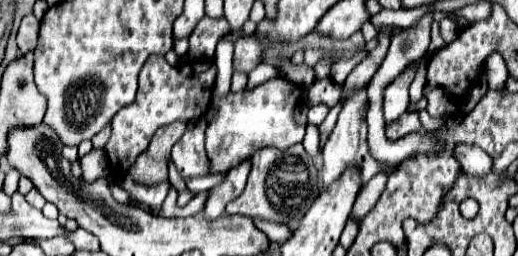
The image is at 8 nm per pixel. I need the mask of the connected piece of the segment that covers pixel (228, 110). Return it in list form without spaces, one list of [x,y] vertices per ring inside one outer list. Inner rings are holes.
[[[273,78],[259,84],[255,90],[229,92],[219,98],[213,96],[213,106],[217,108],[215,120],[207,126],[205,146],[207,154],[211,154],[211,174],[227,172],[243,158],[253,152],[275,146],[279,150],[287,150],[289,146],[303,140],[305,128],[299,128],[293,120],[293,108],[301,100],[301,90],[285,78]]]

